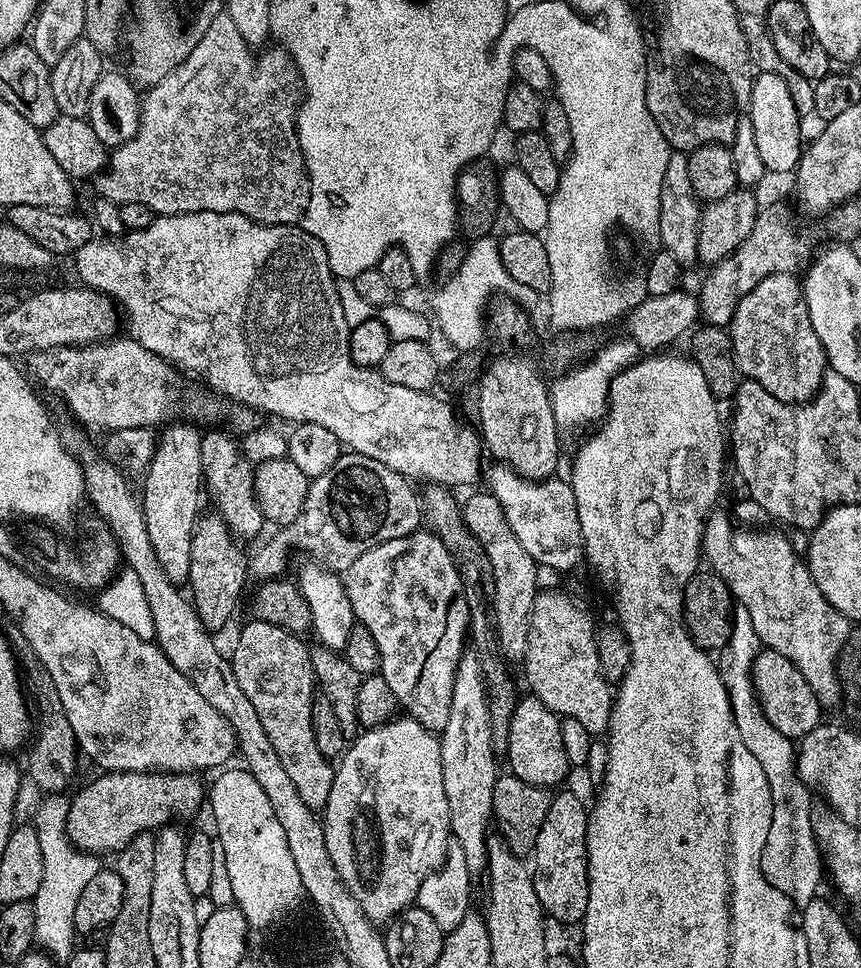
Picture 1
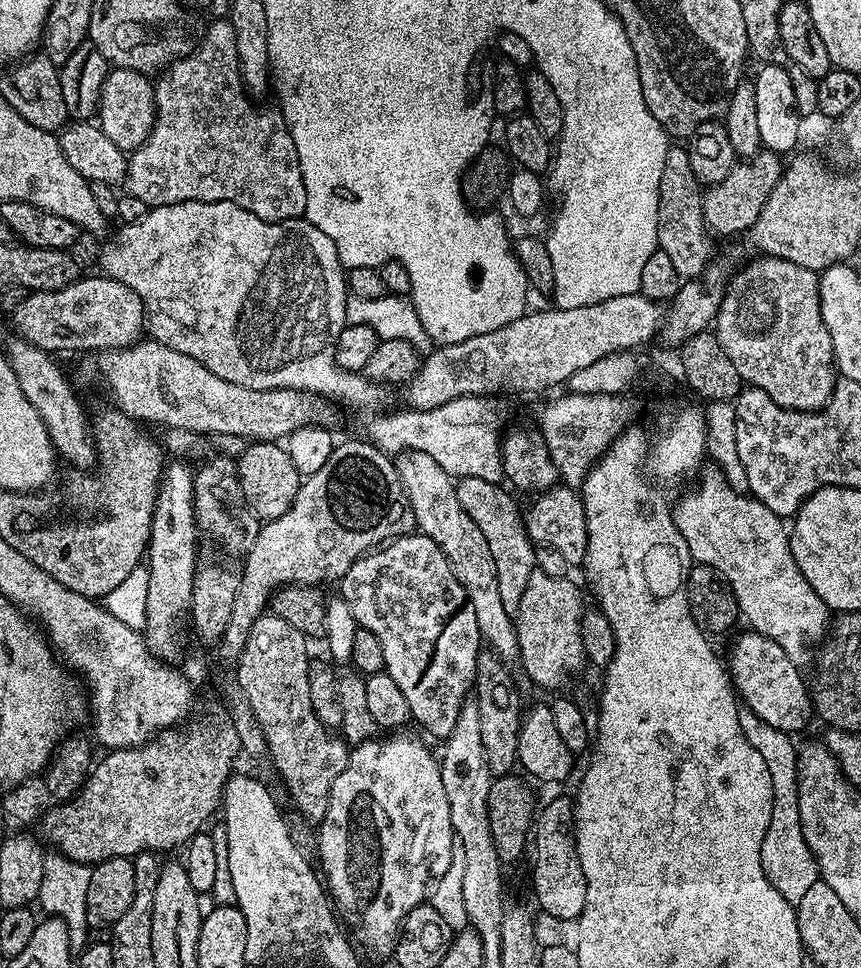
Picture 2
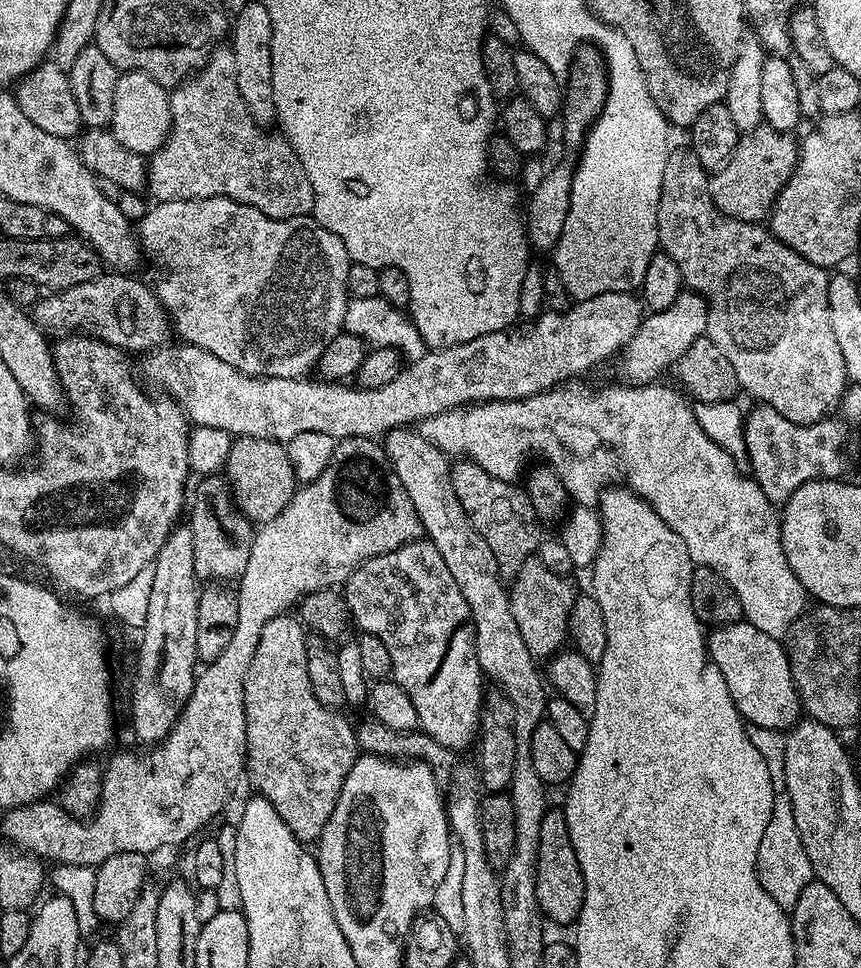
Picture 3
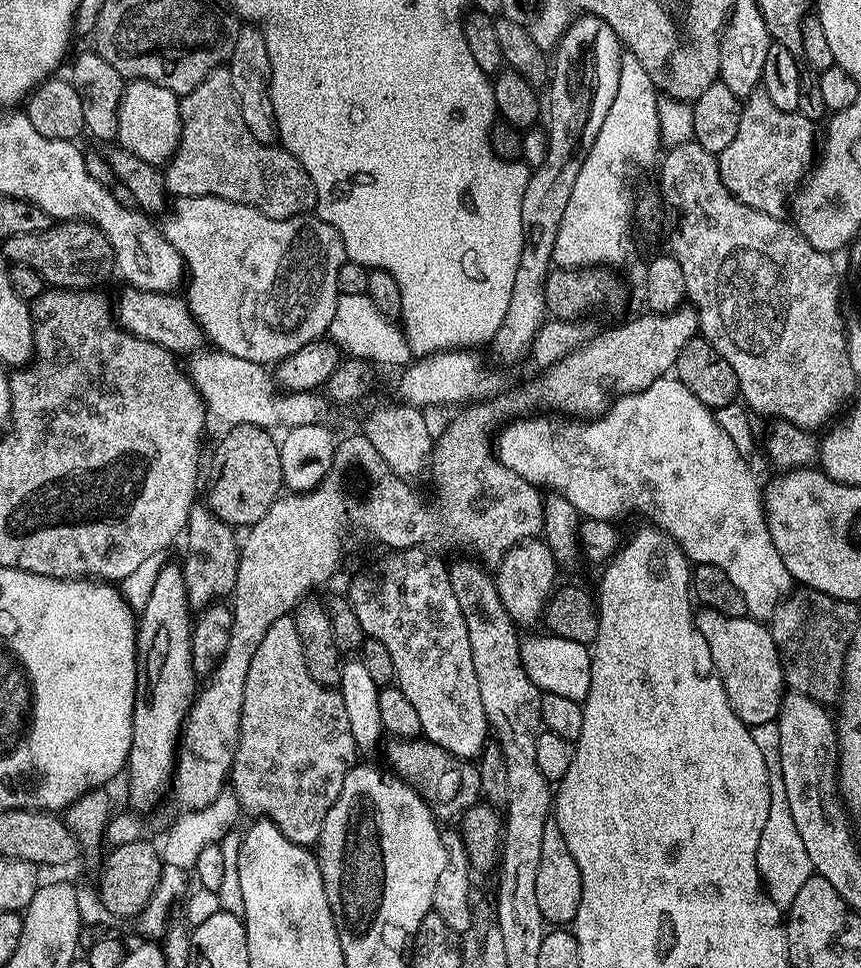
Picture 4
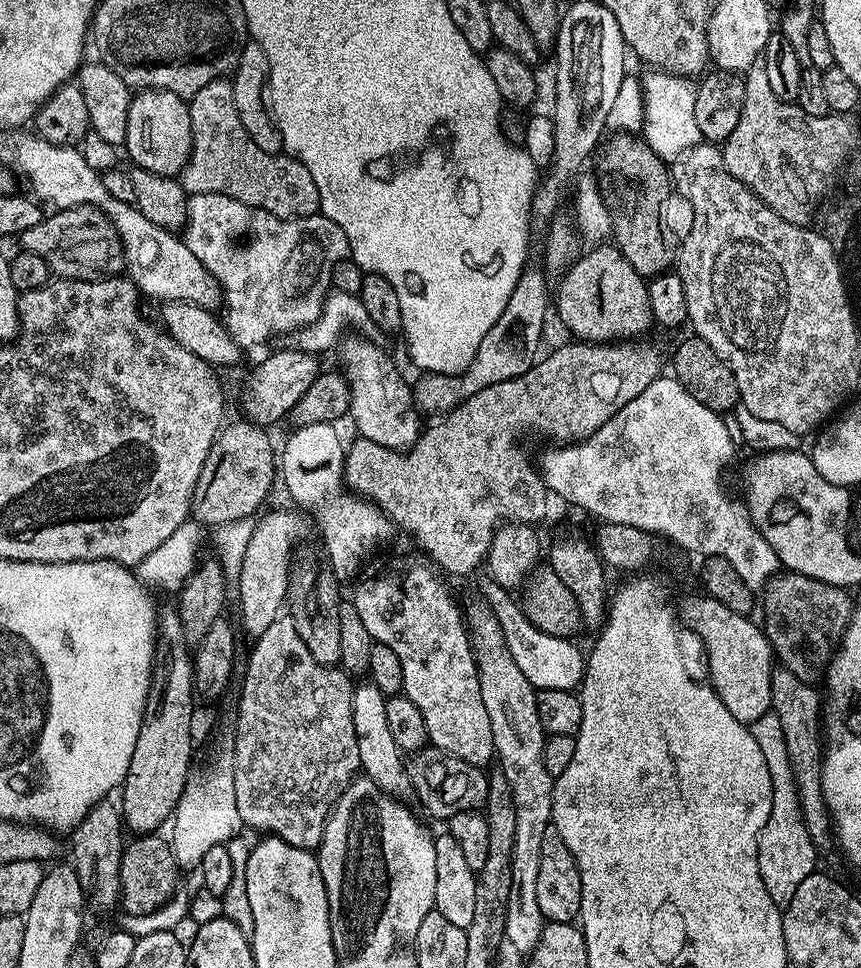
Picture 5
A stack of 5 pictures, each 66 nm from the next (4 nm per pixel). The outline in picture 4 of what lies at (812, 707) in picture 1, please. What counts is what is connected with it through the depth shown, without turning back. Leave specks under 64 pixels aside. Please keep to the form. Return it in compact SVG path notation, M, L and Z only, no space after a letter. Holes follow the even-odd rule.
M708 609L699 611L694 623L706 638L708 657L712 659L712 667L726 690L726 698L734 714L738 714L740 721L749 726L773 723L780 713L786 685L780 649L776 647L771 631L747 614L723 616Z

